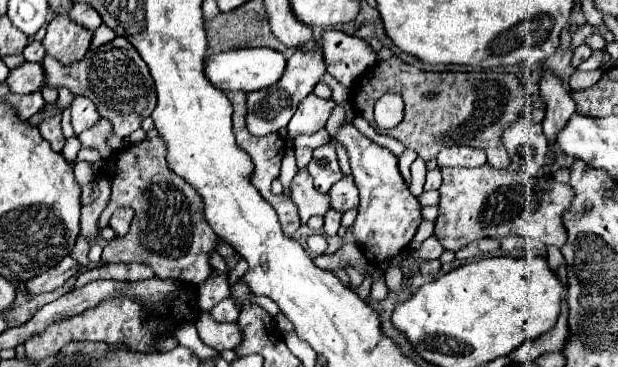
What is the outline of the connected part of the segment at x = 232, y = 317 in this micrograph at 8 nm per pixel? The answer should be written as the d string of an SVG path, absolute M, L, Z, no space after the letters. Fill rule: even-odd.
M233 298L221 300L221 302L211 310L211 316L213 316L217 322L237 322L237 320L239 320L239 314L241 314L241 306L235 304Z

